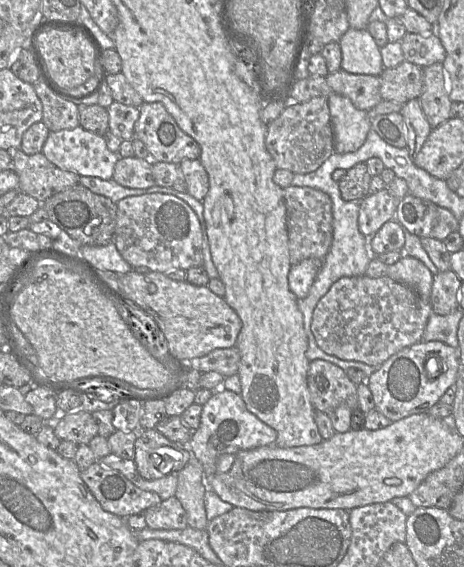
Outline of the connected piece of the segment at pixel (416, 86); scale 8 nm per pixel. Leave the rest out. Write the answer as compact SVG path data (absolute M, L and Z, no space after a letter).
M404 60L393 68L385 68L380 75L382 100L401 104L417 99L423 89L422 68Z

